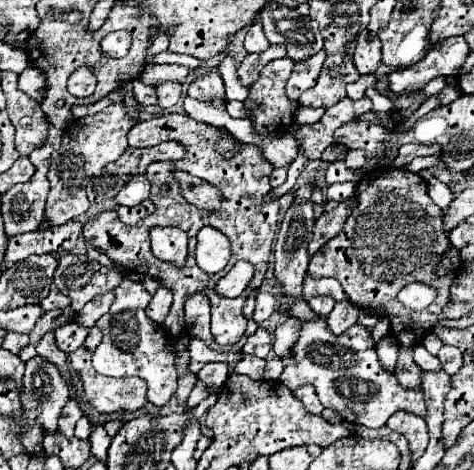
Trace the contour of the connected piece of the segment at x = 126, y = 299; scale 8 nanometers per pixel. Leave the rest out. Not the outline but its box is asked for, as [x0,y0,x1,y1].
[93,279,177,405]

